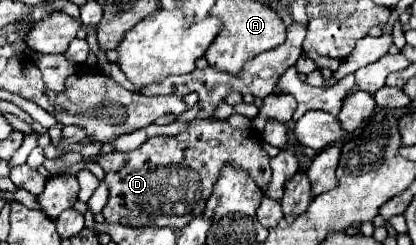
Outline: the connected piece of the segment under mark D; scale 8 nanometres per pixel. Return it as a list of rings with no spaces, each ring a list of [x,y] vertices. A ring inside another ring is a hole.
[[[206,67],[186,75],[170,75],[160,83],[150,83],[148,87],[138,89],[140,94],[146,96],[198,93],[202,111],[182,135],[150,137],[134,151],[112,151],[98,161],[98,165],[106,171],[104,181],[110,187],[110,199],[102,209],[106,223],[120,223],[128,227],[160,225],[176,229],[188,225],[204,211],[206,203],[200,201],[208,199],[212,183],[220,177],[220,167],[224,163],[236,163],[238,167],[244,167],[258,181],[260,189],[268,187],[272,177],[270,155],[262,149],[258,131],[254,127],[232,129],[226,121],[212,121],[212,111],[228,95],[228,73]]]

